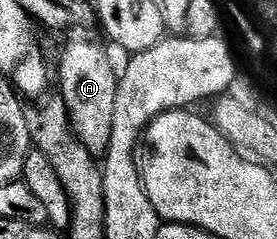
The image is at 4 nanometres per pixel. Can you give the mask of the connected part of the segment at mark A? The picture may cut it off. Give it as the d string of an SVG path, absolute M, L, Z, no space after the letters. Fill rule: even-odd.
M76 34L76 37L64 48L64 58L60 62L59 93L66 102L66 108L72 118L72 129L76 136L90 150L94 157L103 157L110 146L110 134L114 130L114 98L118 98L118 68L112 65L108 52L96 40L87 40L87 35Z

